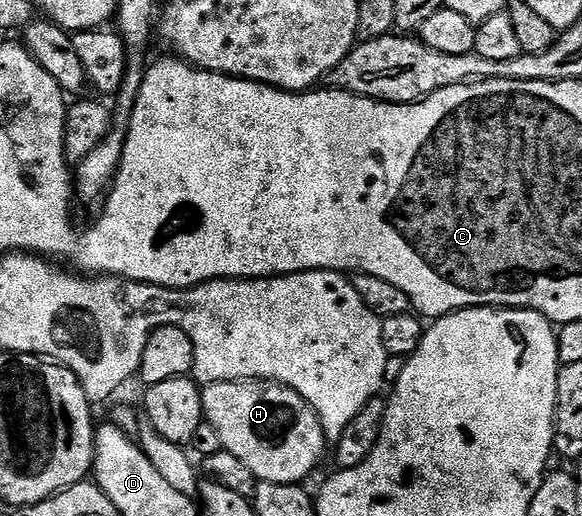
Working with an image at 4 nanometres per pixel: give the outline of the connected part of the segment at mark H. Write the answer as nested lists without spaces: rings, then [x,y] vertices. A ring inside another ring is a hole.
[[[214,381],[212,385],[202,386],[203,416],[206,424],[212,425],[221,435],[223,448],[229,455],[237,455],[245,467],[262,483],[281,483],[297,485],[306,482],[306,477],[319,465],[323,451],[328,450],[329,439],[321,427],[319,416],[313,407],[297,391],[279,385],[275,381]]]

